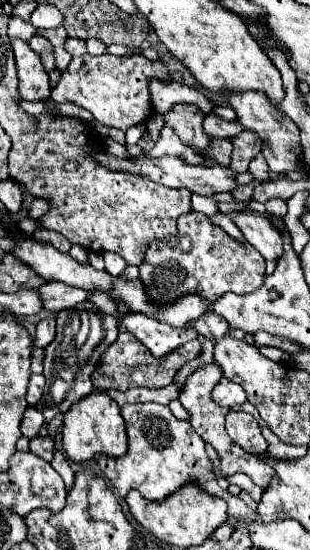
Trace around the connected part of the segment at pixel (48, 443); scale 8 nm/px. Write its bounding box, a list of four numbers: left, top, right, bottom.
[31,435,55,461]

